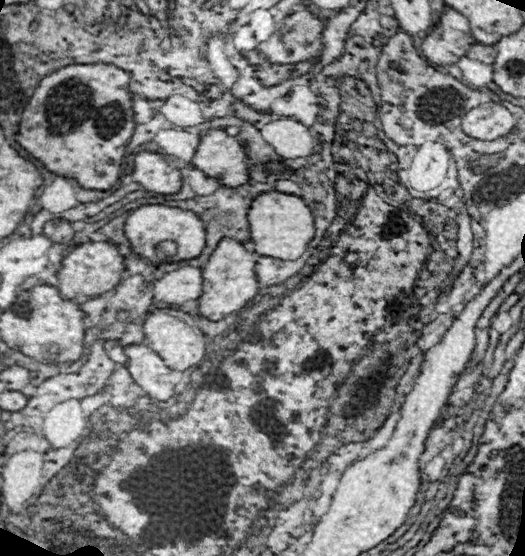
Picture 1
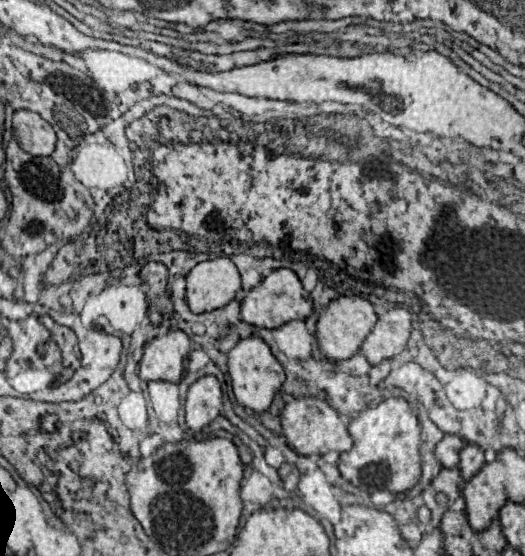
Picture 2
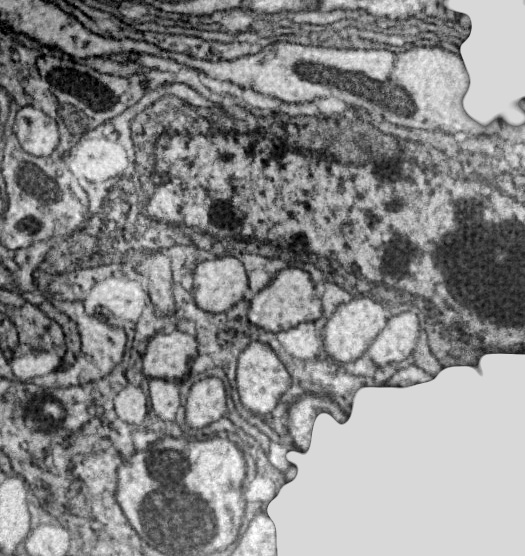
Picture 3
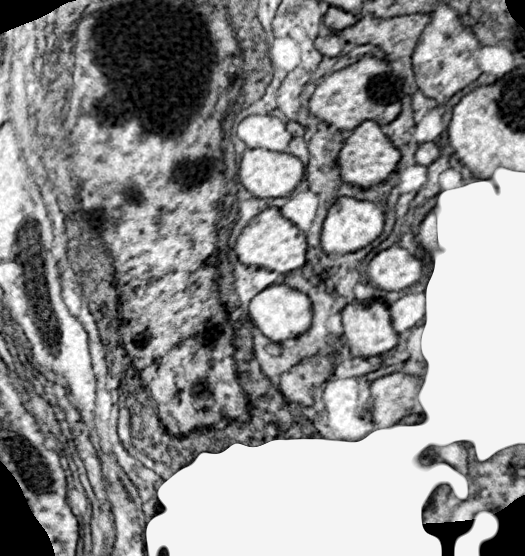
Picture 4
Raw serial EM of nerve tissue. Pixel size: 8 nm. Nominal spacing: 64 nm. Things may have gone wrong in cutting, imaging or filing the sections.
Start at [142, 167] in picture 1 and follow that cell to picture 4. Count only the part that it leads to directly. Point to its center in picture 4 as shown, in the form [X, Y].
[394, 268]

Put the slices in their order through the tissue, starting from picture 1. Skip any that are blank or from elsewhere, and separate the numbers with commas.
1, 2, 3, 4

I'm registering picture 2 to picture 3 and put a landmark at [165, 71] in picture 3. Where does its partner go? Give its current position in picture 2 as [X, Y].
[155, 78]

